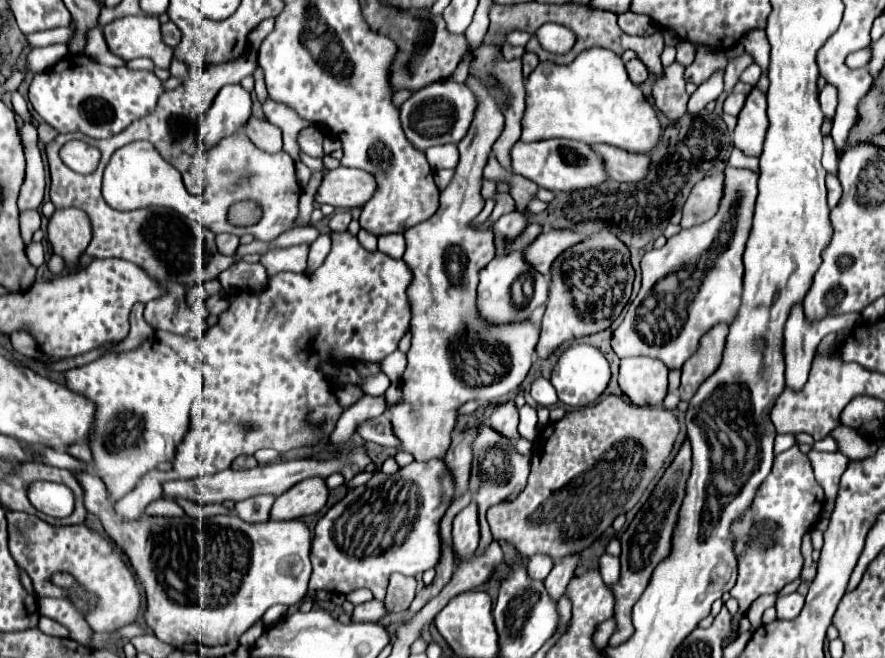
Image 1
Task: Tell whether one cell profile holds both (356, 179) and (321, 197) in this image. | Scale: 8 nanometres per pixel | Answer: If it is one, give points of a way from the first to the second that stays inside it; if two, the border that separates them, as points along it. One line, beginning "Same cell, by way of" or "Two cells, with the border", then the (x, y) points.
Same cell, by way of (340, 186)

